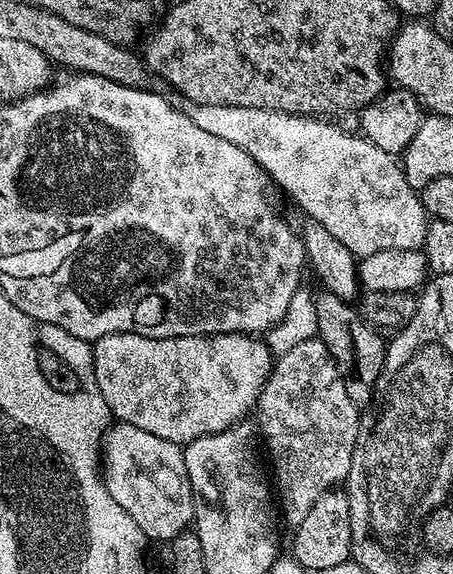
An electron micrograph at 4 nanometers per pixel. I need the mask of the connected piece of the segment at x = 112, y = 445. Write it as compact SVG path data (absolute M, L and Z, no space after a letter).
M115 422L108 427L101 445L101 475L103 477L103 485L109 490L109 494L113 494L113 502L117 502L117 506L121 506L121 510L125 510L125 514L129 514L129 518L133 518L133 522L137 522L137 526L143 532L144 537L155 540L163 540L170 542L177 534L188 531L192 527L195 518L195 503L193 502L193 494L189 486L189 474L185 470L185 458L183 457L183 448L180 445L169 442L165 438L157 438L157 434L148 434L146 430L137 430L137 426Z

